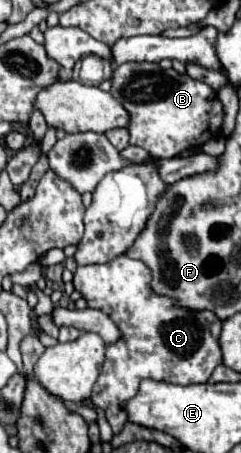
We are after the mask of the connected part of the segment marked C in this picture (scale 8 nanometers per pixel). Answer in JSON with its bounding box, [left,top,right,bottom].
[73,256,221,434]

